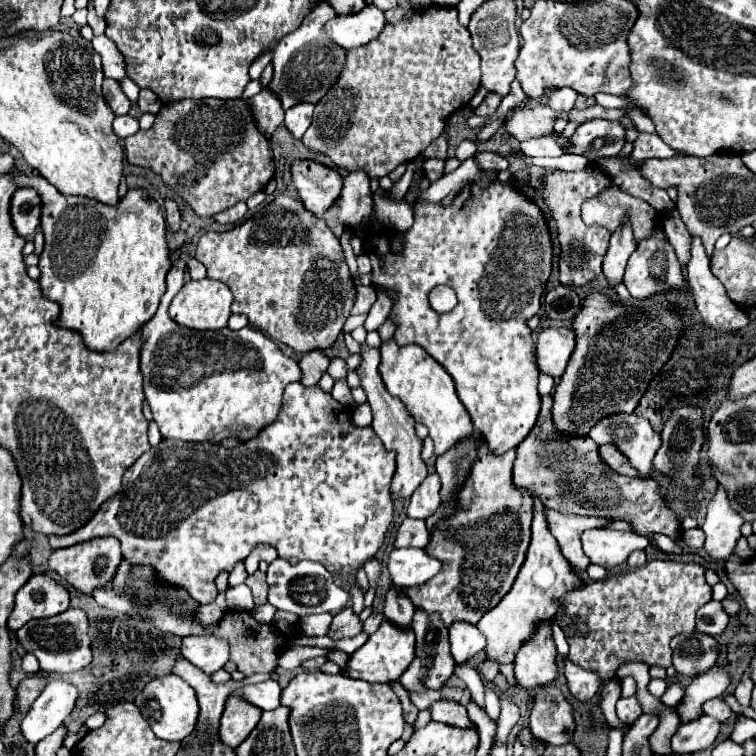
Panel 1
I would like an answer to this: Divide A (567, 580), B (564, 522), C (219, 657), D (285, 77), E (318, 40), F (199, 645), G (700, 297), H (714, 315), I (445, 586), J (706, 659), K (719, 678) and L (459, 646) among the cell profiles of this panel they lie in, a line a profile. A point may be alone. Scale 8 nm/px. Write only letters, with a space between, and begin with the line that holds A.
A
B
C F
D E
G H
I
J
K
L

